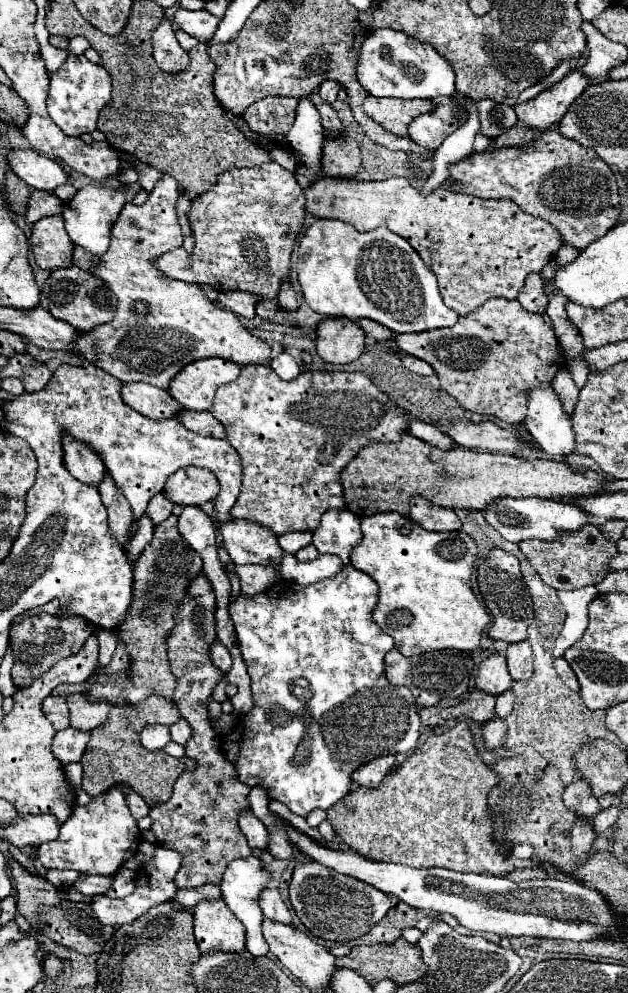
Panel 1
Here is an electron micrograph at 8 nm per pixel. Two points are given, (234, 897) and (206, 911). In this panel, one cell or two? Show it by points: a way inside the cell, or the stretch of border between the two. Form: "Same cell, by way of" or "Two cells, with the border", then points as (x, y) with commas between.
Two cells, with the border (221, 899), (225, 902), (227, 908), (243, 923), (246, 937), (245, 950)

